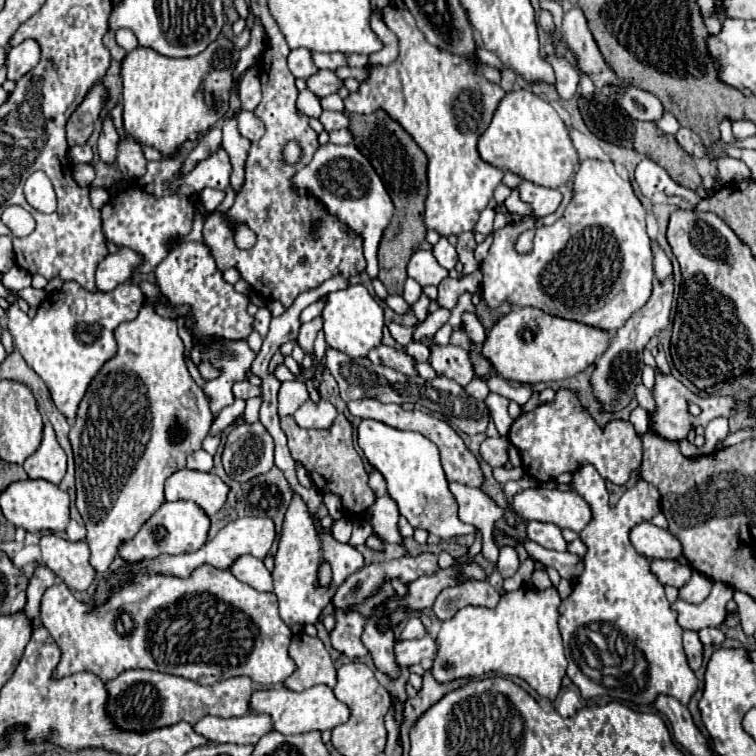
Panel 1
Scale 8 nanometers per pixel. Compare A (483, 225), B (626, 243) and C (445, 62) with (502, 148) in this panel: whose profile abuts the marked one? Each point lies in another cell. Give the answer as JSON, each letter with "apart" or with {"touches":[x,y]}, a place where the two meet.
{"A":"apart","B":{"touches":[575,171]},"C":{"touches":[483,132]}}

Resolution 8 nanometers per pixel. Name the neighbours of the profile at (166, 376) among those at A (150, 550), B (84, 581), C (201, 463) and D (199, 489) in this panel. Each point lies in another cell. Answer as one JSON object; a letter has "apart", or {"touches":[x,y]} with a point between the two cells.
{"A":{"touches":[139,528]},"B":{"touches":[89,556]},"C":{"touches":[189,454]},"D":{"touches":[166,479]}}

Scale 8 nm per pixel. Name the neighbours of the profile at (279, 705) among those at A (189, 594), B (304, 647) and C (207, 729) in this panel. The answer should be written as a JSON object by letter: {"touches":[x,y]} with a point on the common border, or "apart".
{"A":{"touches":[272,685]},"B":{"touches":[306,688]},"C":{"touches":[266,714]}}

